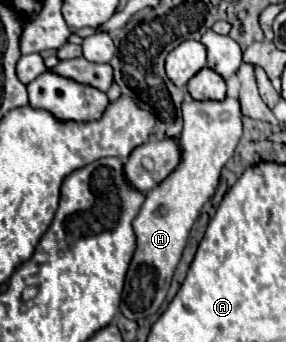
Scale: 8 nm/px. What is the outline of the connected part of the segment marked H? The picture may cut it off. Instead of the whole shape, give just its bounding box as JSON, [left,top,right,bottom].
[120,98,242,320]

